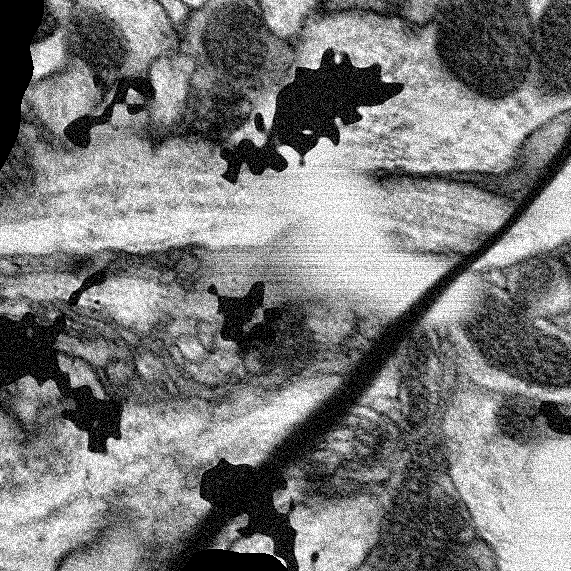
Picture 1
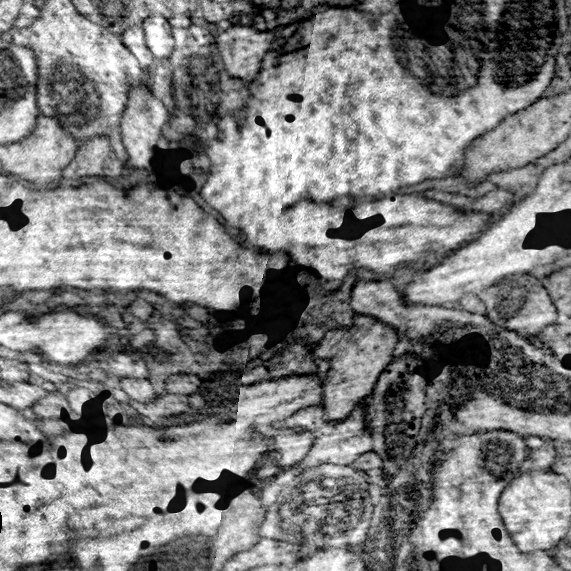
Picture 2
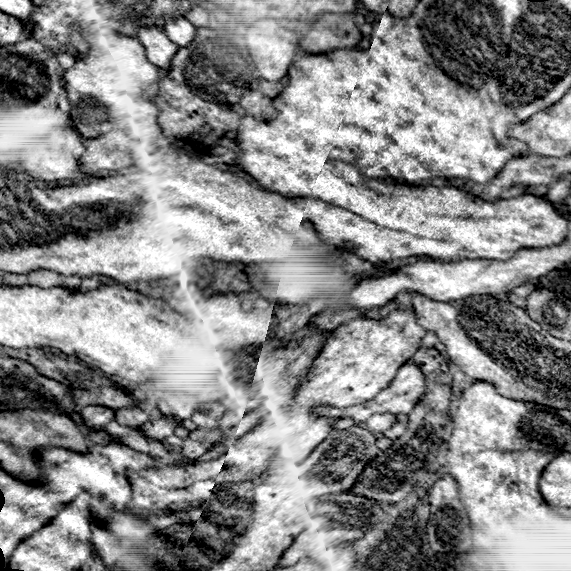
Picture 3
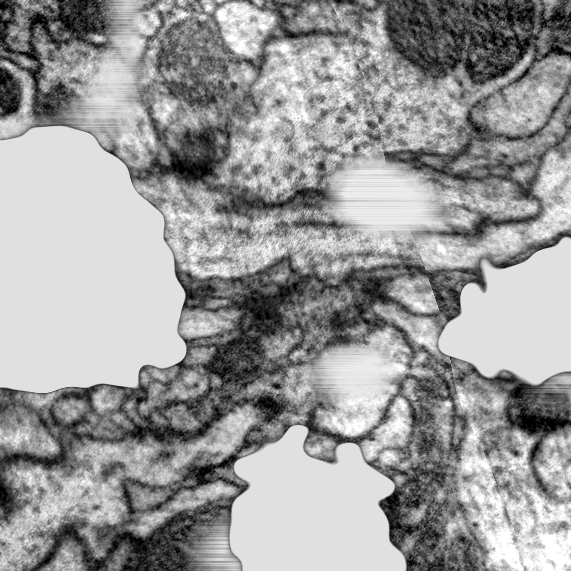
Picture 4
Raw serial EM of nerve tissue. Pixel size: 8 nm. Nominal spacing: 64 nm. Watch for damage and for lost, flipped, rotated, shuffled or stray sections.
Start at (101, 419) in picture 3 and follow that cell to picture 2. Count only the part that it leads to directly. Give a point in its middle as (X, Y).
(55, 406)

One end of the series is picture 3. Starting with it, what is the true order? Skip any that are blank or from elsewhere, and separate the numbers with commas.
3, 4, 1, 2

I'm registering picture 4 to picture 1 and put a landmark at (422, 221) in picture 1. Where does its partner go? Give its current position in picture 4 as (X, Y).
(384, 237)

